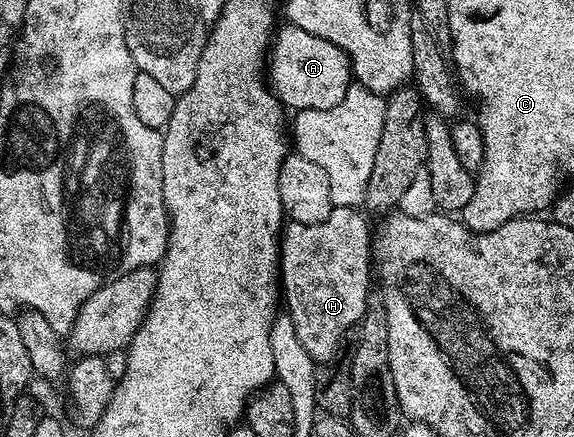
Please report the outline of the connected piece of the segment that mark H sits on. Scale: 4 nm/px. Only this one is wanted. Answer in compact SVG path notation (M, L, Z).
M337 205L329 211L329 219L321 219L321 223L297 223L296 221L287 221L281 234L279 243L279 276L281 278L281 297L287 301L286 314L293 319L293 327L297 330L297 339L301 339L301 347L309 353L311 358L317 363L327 361L339 349L339 340L362 319L367 313L367 296L373 289L373 229L367 226L368 218L362 212L359 214L358 208L349 205Z

